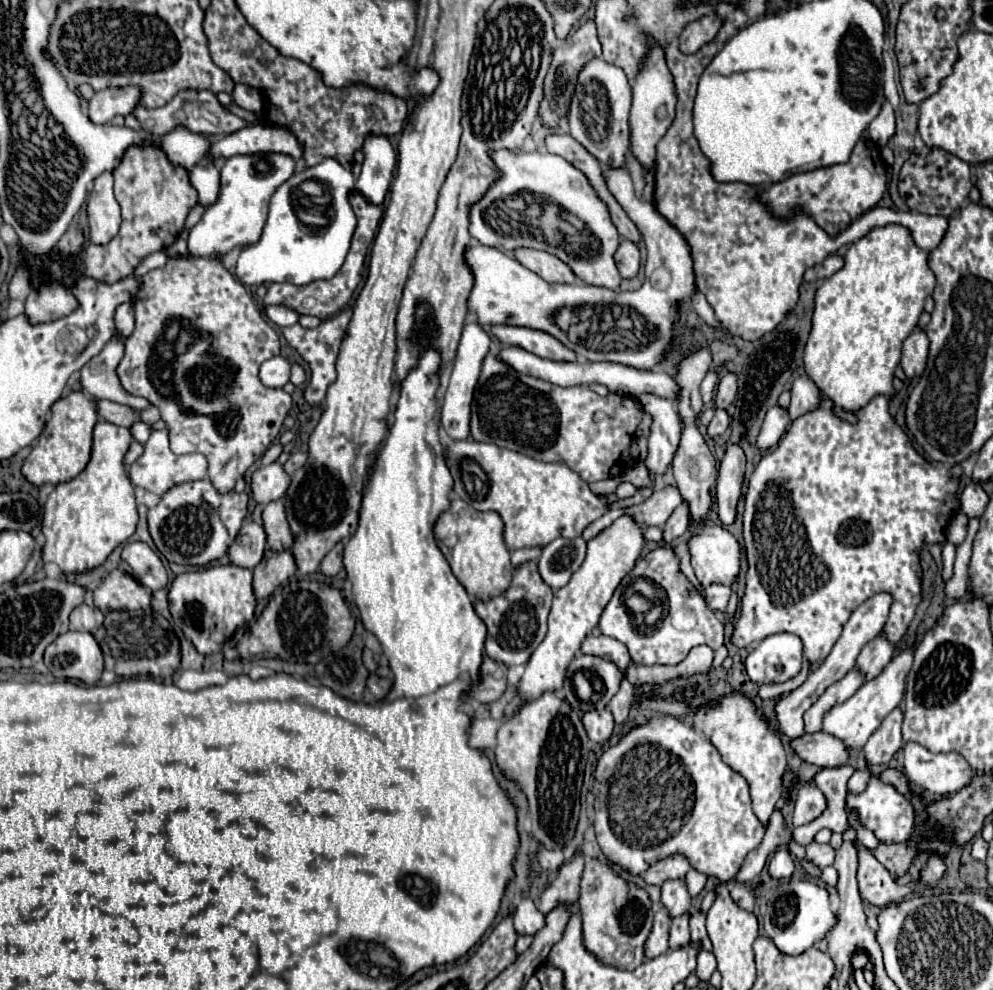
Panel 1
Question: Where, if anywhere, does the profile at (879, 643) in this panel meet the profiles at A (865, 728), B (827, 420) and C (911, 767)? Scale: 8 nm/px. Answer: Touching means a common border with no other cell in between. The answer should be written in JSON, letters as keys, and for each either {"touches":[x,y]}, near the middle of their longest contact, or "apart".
{"A":{"touches":[882,669]},"B":{"touches":[889,638]},"C":"apart"}

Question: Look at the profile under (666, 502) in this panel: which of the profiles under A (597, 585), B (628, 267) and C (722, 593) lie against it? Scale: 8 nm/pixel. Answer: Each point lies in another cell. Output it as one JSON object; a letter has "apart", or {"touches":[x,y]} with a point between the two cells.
{"A":{"touches":[638,521]},"B":"apart","C":"apart"}

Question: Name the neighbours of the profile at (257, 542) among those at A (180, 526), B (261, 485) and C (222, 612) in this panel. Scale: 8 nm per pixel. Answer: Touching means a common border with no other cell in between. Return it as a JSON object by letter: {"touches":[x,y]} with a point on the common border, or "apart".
{"A":{"touches":[236,535]},"B":"apart","C":{"touches":[241,566]}}

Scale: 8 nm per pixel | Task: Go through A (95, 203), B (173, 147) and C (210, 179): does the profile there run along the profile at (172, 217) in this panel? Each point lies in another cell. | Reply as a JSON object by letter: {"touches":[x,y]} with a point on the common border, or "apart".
{"A":{"touches":[120,214]},"B":{"touches":[171,162]},"C":{"touches":[193,186]}}

